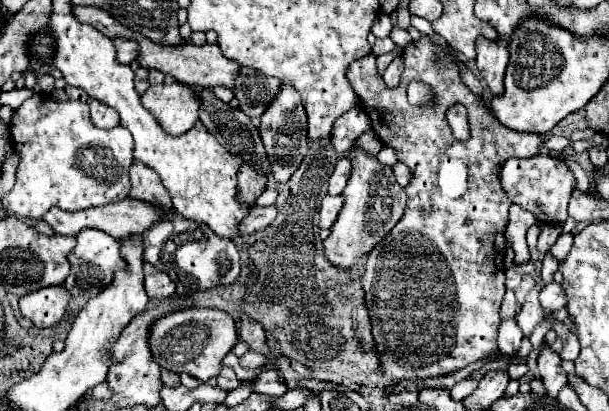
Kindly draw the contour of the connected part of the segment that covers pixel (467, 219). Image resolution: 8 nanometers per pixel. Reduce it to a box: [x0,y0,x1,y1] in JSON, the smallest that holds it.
[349,36,539,380]

